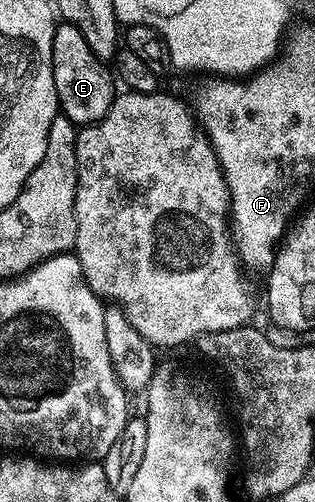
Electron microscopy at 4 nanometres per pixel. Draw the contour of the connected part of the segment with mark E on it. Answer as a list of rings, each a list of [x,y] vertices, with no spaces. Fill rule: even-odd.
[[[60,21],[56,25],[53,36],[53,84],[57,88],[60,111],[73,120],[76,127],[90,126],[92,122],[101,120],[105,112],[109,112],[111,101],[117,97],[117,89],[112,71],[110,74],[107,69],[100,58],[93,56],[93,48],[89,48],[85,36],[81,36],[73,24]]]

